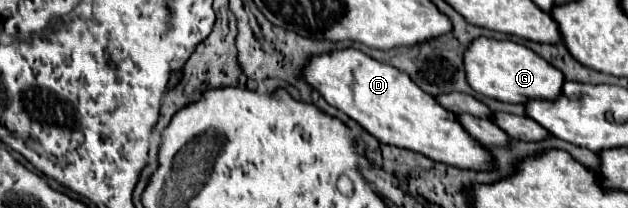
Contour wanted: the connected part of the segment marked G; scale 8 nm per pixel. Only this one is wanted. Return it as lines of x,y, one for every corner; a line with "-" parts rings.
479,37
475,39
465,53
465,71
469,85
491,99
505,103
527,103
529,99
557,99
561,95
561,87
565,83
563,73
541,59
537,53
529,51
523,45
513,41
497,41

